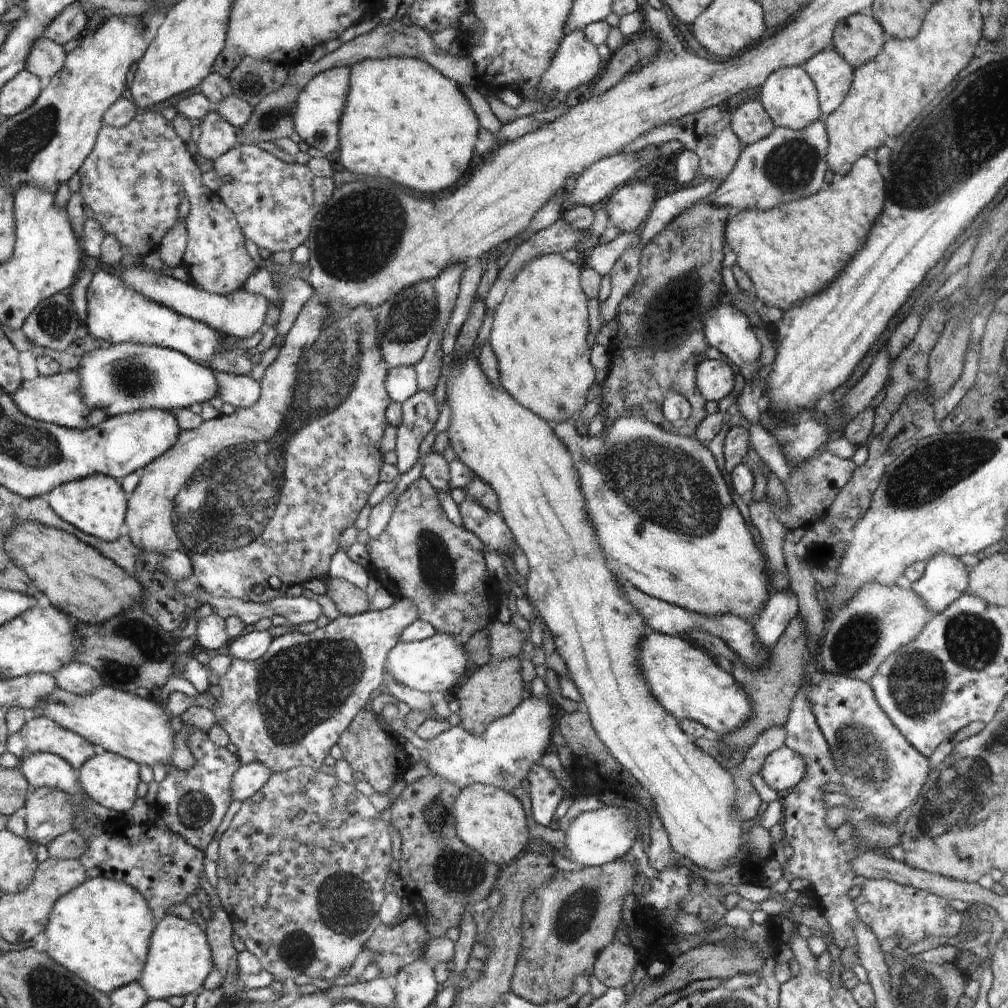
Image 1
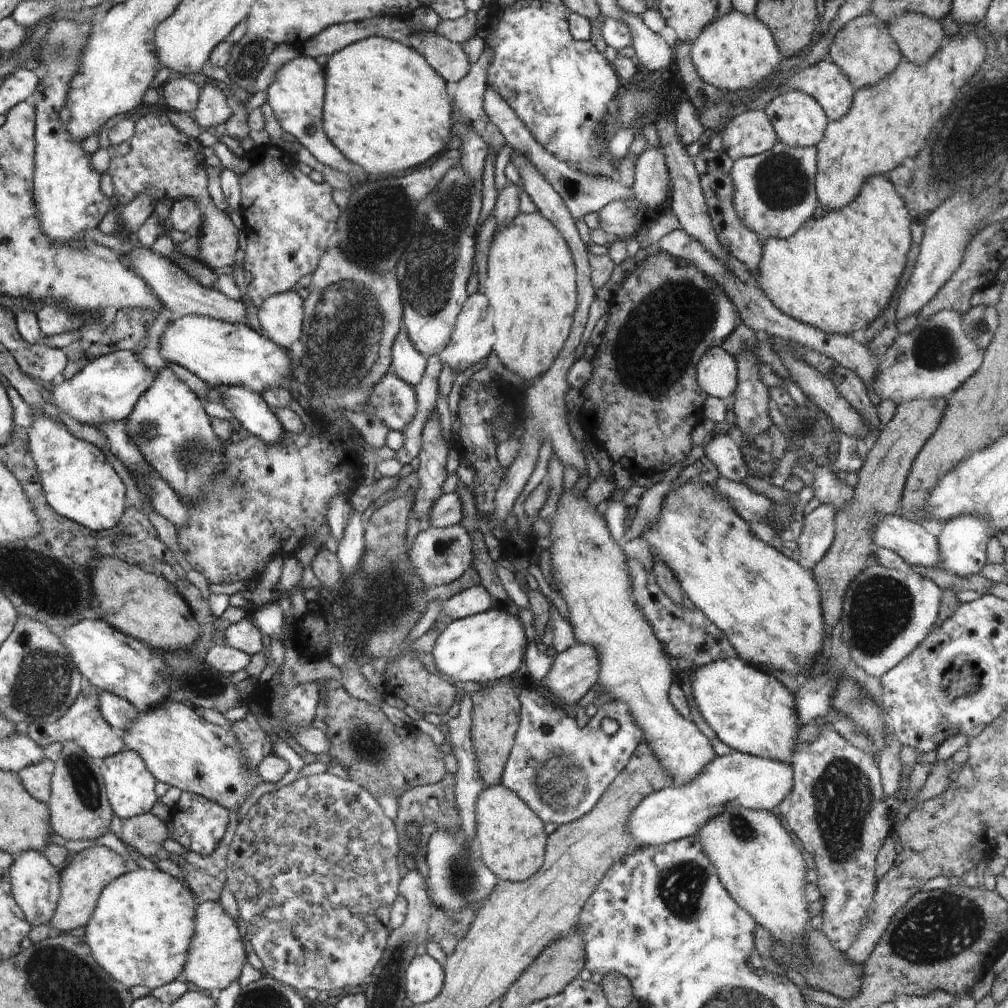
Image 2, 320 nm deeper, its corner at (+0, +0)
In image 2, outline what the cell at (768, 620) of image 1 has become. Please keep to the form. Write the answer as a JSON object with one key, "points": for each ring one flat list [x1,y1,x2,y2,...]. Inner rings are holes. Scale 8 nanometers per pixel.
{"points":[[822,503,810,514,804,516,801,535,797,545,800,557,812,564,817,563,830,548,835,535,835,514,832,503]]}

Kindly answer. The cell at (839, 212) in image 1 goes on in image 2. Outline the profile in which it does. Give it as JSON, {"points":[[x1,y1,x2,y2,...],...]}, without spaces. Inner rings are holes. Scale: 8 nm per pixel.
{"points":[[874,175,868,177,858,196,847,207,838,210,830,210,822,218,812,217,808,222,805,222,791,237,785,240,776,240,774,237,764,239,762,241,763,255,759,266,758,278,756,278,756,284,772,301,772,304,781,310,785,315,791,316,794,320,803,322,804,324,816,327,825,333,832,333,834,335,850,335,856,330,862,330,864,326,868,328,870,324,876,320,877,316,883,316,883,310,887,308,888,303,892,295,897,297,896,290,907,265,908,251,912,244,912,235,910,230,911,218,909,210,904,204,903,198,898,195,898,192,894,188,892,182,887,176]]}

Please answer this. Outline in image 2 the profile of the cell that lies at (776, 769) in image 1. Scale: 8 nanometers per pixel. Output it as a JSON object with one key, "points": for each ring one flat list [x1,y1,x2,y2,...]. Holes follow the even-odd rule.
{"points":[[732,749,723,756,716,755,689,783,672,784,643,798,629,816,629,834,640,847,696,836,712,817,725,809,772,810,788,796,792,785,790,764]]}

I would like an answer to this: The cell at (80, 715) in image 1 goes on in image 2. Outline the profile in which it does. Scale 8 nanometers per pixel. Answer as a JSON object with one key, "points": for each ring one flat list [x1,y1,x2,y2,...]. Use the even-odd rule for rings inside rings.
{"points":[[168,700,140,714,123,738,126,750,139,752,156,780,206,797,228,811,238,810,248,800,250,792,264,782,258,767,248,766,247,756,235,732,204,720,184,702]]}

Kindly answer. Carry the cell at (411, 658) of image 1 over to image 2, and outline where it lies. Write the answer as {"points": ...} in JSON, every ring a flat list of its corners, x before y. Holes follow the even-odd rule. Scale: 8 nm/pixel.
{"points":[[492,607,486,612,450,621,436,639,431,654,442,674,484,686,484,682,500,682,500,678,512,677,512,672,522,664,524,648,526,636,518,615]]}

